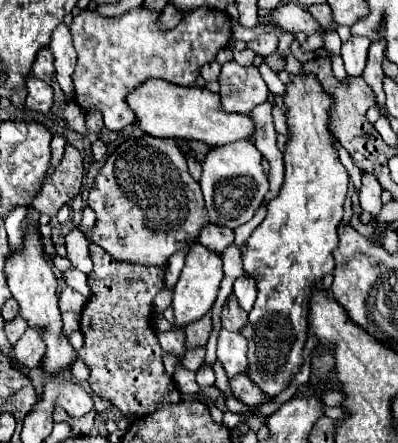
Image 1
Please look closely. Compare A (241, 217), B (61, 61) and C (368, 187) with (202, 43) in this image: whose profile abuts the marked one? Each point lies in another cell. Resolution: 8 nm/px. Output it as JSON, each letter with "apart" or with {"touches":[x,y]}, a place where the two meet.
{"A":"apart","B":{"touches":[75,64]},"C":"apart"}

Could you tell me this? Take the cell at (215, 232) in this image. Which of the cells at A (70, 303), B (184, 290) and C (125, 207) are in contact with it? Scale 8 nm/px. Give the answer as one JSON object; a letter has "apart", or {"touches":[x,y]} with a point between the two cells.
{"A":"apart","B":{"touches":[208,247]},"C":{"touches":[200,230]}}

